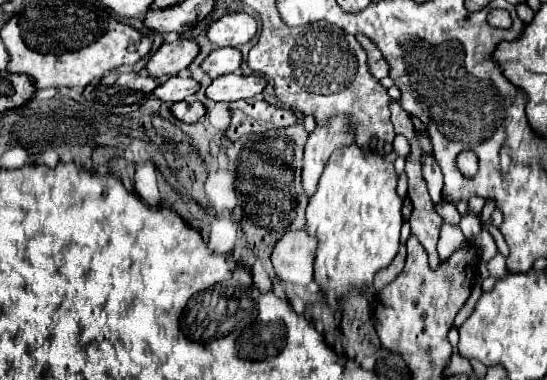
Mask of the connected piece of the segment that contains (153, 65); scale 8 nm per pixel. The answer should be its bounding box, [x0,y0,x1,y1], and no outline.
[144,40,198,78]

